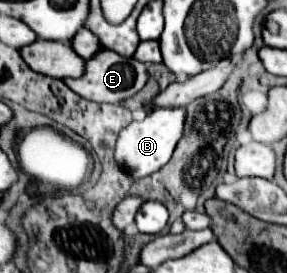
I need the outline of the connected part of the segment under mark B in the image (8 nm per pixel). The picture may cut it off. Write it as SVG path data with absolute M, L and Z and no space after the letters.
M155 108L155 110L151 110L145 116L145 120L139 120L139 122L135 120L119 132L119 138L115 144L115 162L135 180L161 170L169 162L169 158L181 138L183 124L185 124L185 108Z

